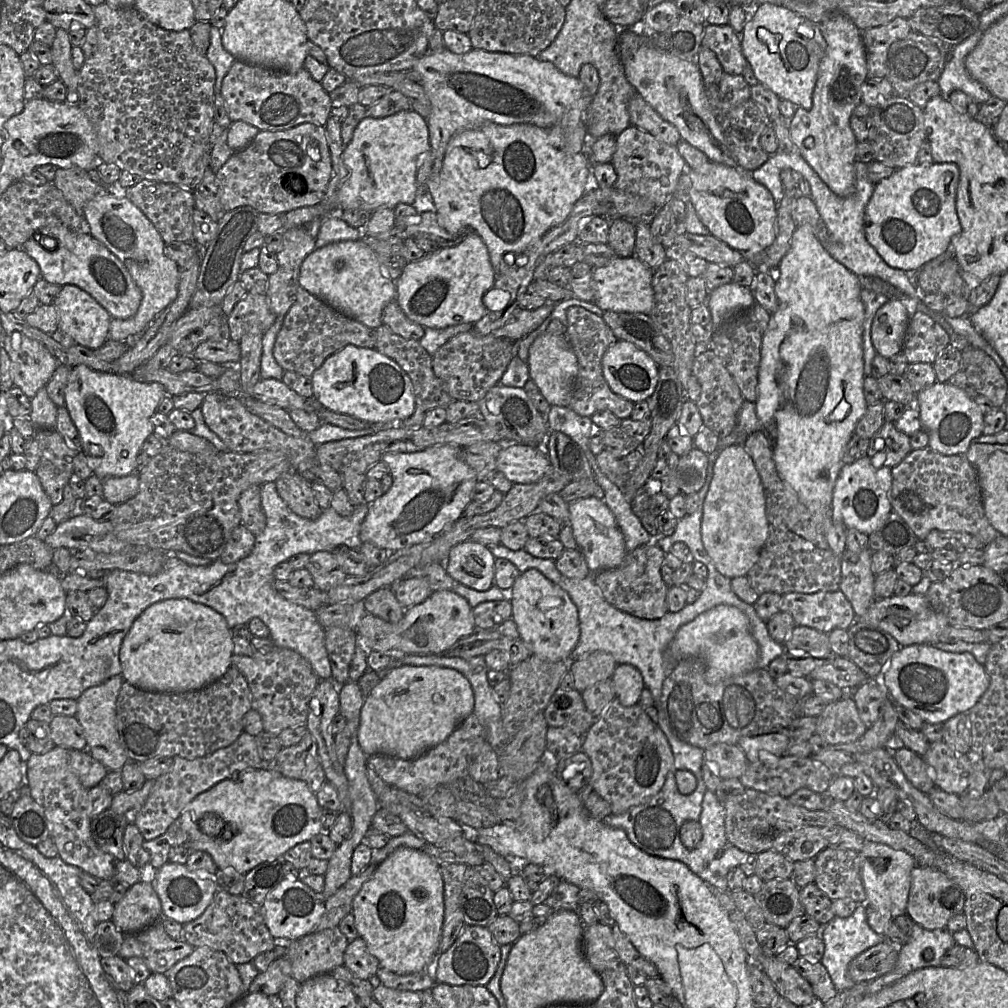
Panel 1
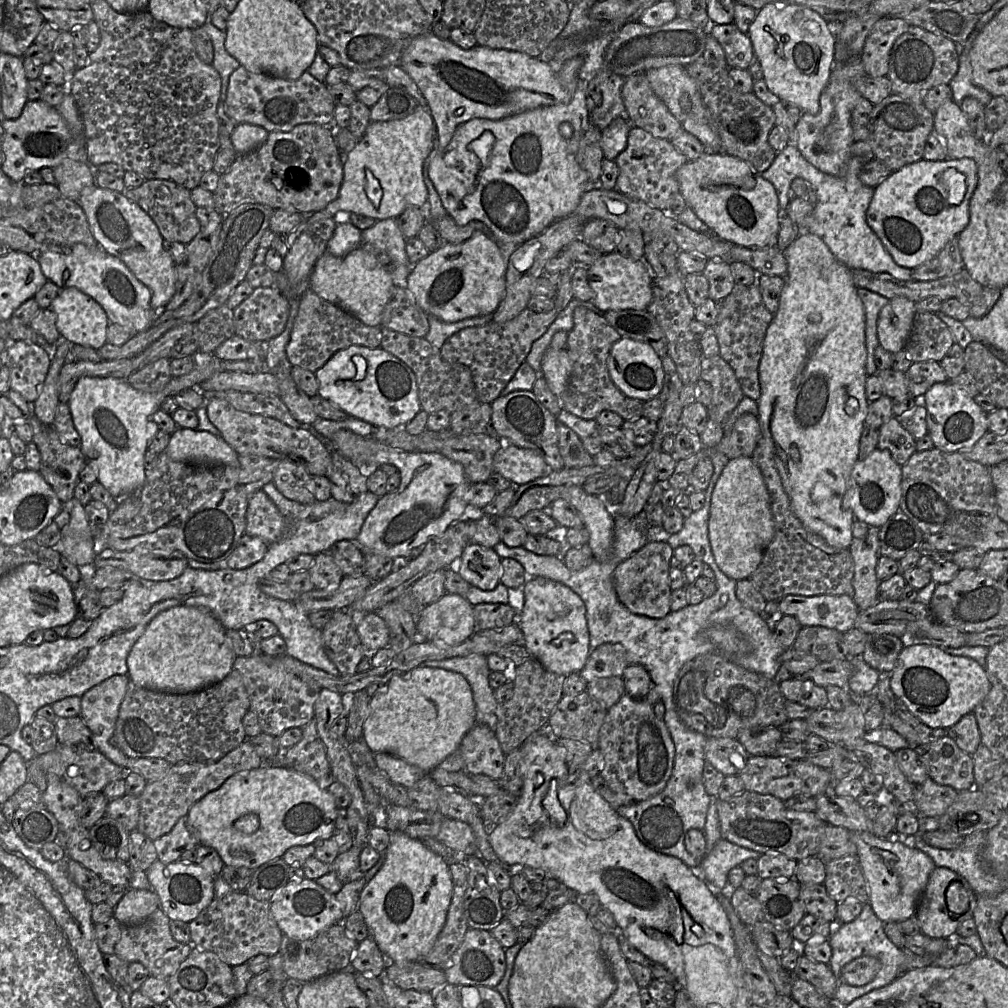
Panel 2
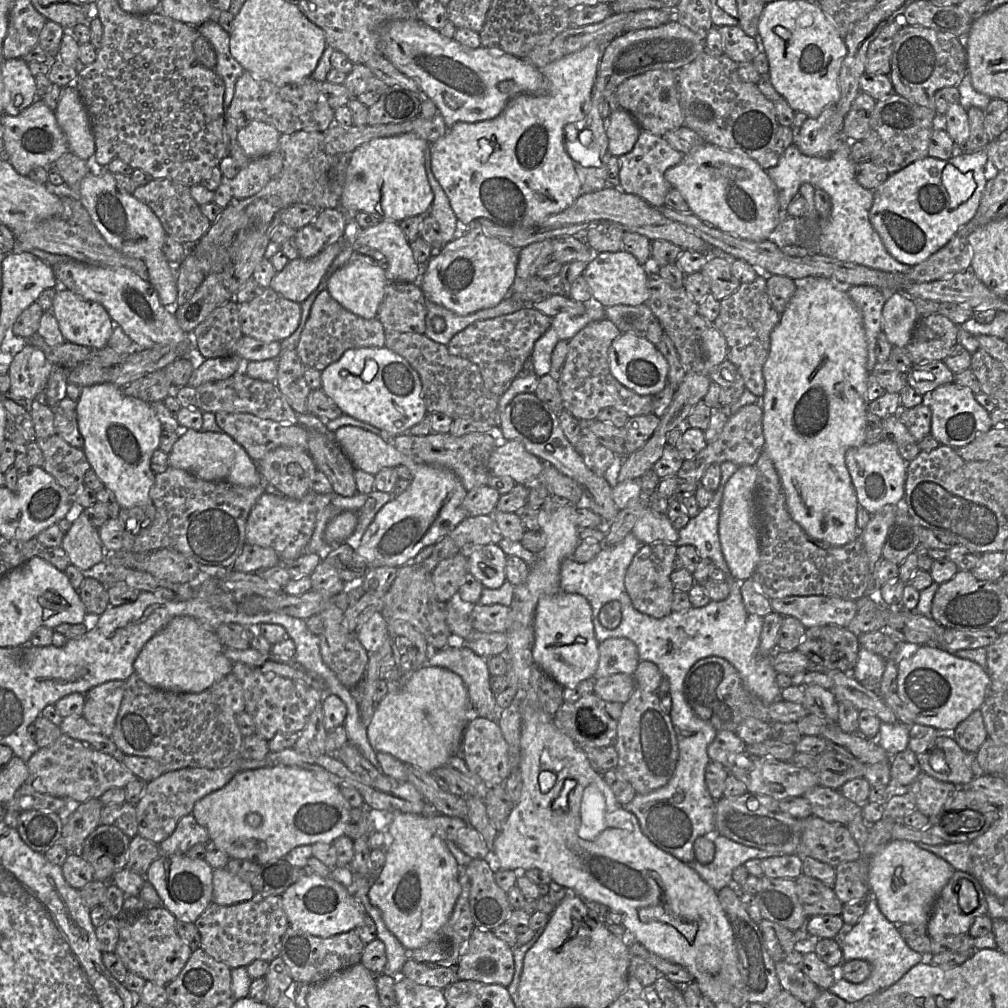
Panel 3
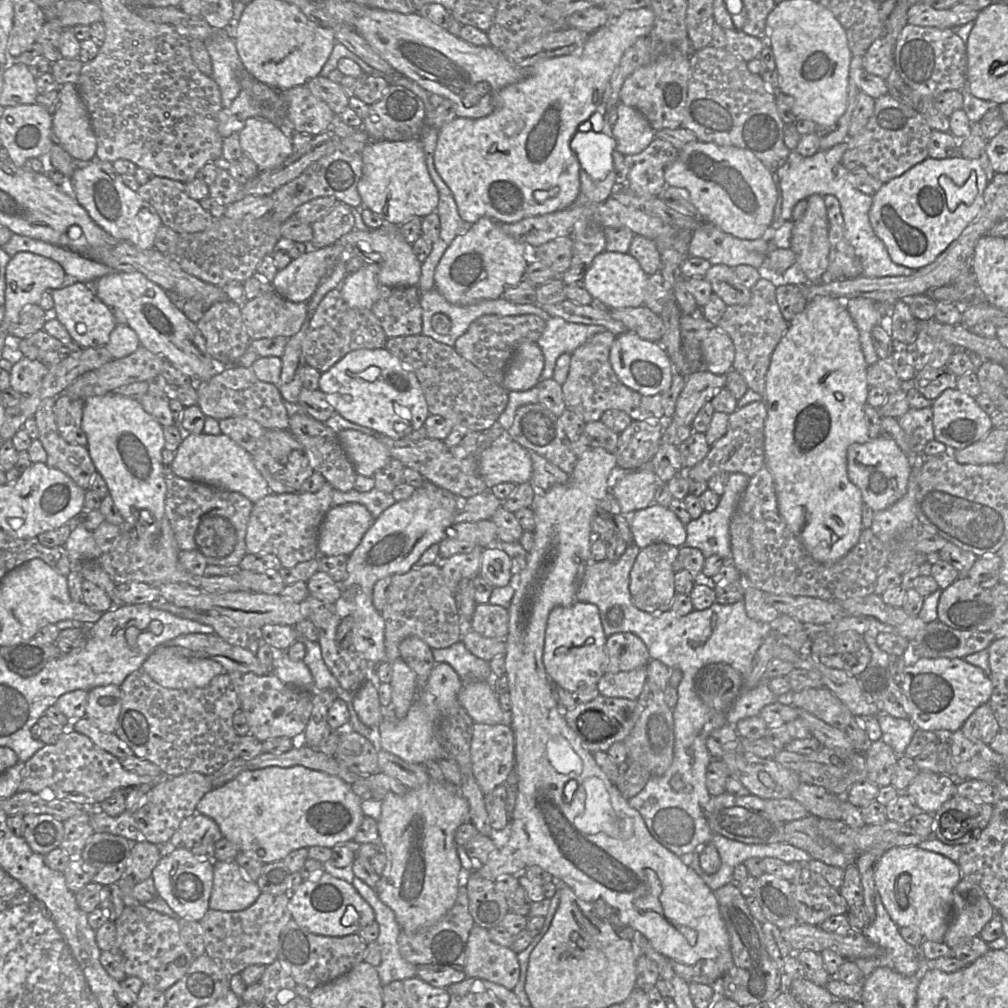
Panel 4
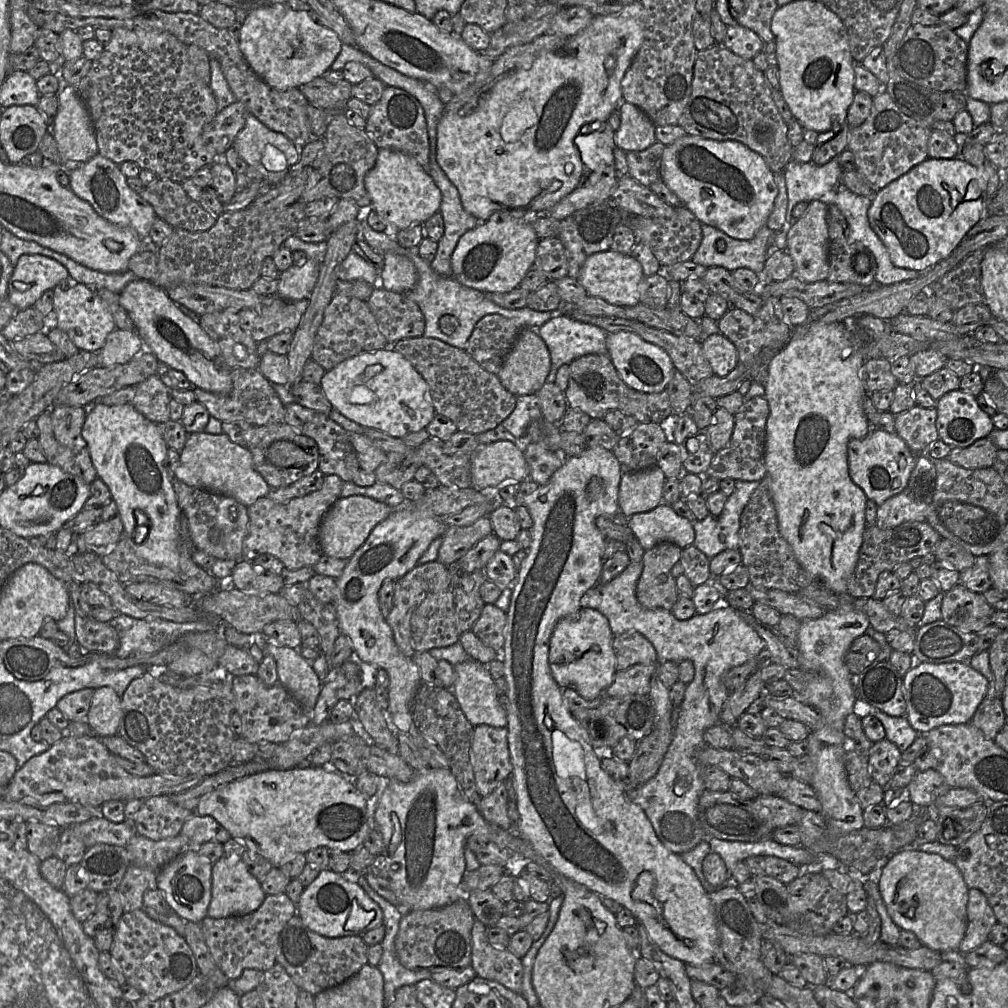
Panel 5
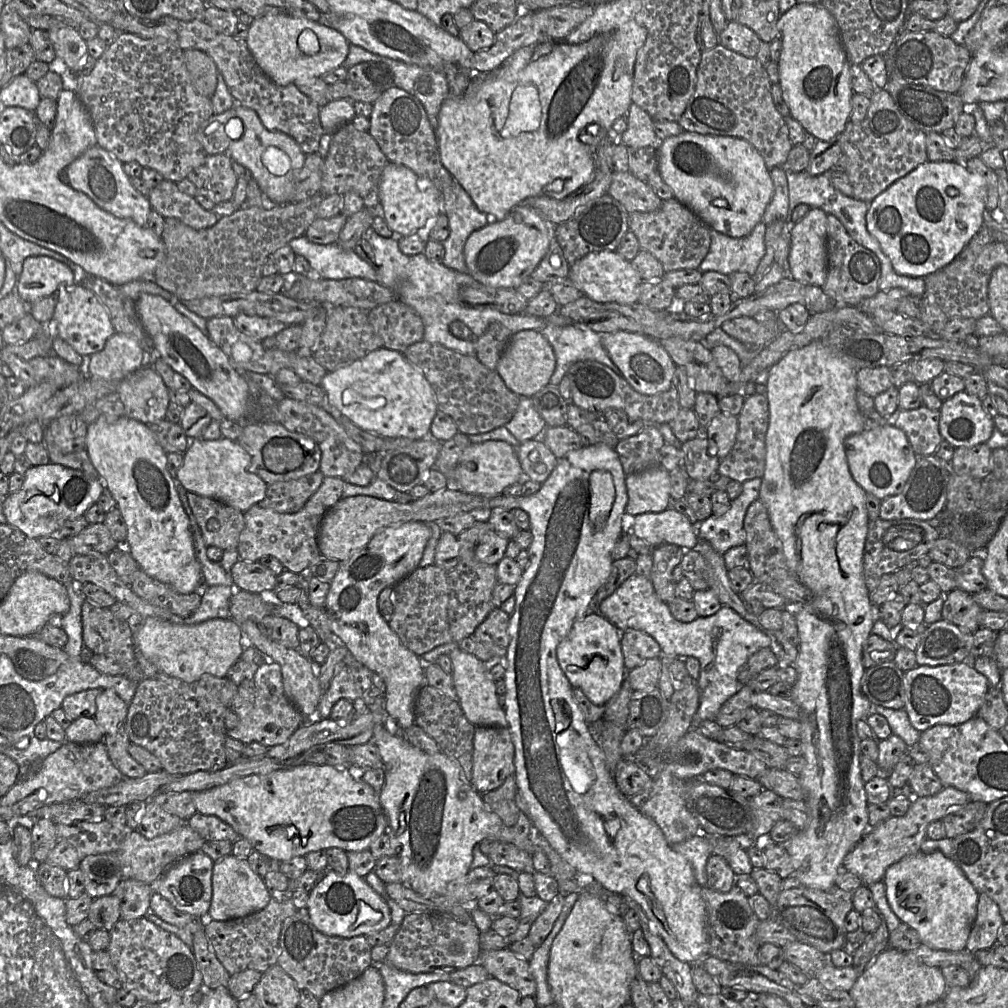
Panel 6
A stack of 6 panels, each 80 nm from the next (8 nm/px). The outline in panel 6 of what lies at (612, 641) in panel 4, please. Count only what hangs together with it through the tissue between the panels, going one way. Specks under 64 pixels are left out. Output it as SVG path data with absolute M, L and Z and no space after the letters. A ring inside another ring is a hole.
M628 629L620 635L624 666L627 671L643 664L646 660L661 657L659 644L647 633Z

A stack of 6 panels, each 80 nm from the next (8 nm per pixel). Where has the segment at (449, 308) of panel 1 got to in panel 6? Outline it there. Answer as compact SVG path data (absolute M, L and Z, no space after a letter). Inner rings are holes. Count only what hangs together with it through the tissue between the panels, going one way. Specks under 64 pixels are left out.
M527 205L515 207L505 219L488 223L470 234L464 246L468 273L491 287L517 288L547 253L554 238L554 226Z

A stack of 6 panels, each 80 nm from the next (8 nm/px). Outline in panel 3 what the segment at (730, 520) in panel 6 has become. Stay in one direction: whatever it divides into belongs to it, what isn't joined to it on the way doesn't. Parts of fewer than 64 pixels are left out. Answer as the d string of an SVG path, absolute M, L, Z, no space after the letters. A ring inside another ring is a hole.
M730 461L720 464L721 481L719 487L713 492L710 503L696 517L690 518L688 524L679 530L679 537L675 542L677 547L694 546L701 559L709 558L717 568L725 573L727 578L731 575L721 550L718 523L724 487L738 467L737 464Z

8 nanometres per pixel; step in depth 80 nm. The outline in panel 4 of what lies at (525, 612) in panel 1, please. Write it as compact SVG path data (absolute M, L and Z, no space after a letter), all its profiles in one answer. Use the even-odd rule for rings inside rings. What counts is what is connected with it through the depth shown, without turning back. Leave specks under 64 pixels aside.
M576 601L569 607L555 607L547 620L543 664L556 688L576 692L597 685L607 665L606 640L596 605Z

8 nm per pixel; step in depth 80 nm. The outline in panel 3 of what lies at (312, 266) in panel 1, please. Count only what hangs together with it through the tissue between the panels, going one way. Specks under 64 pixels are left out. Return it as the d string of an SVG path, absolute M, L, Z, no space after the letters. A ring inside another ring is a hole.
M355 253L344 266L328 276L326 290L348 311L365 319L373 319L377 317L387 284L383 266L367 255Z

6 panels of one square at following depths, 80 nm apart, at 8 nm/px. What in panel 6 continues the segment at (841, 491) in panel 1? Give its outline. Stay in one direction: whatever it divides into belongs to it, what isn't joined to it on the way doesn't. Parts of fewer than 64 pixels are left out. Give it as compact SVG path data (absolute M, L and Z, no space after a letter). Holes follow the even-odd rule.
M889 423L846 437L844 447L854 480L867 493L880 500L897 495L903 490L917 460L906 434Z

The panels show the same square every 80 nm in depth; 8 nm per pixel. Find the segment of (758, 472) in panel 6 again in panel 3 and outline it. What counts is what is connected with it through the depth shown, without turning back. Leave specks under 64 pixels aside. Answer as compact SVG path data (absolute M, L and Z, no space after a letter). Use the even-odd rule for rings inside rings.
M749 404L729 417L722 433L699 452L694 458L684 460L676 474L680 481L699 483L706 469L712 464L730 461L738 466L755 465L765 448L763 435L763 410L760 404Z

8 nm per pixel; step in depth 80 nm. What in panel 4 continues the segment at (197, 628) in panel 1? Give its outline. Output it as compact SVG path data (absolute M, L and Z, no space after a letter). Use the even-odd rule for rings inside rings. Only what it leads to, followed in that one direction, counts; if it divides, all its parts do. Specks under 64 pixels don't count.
M157 647L143 662L141 670L169 689L204 688L214 677L227 673L214 660L172 654L168 647Z

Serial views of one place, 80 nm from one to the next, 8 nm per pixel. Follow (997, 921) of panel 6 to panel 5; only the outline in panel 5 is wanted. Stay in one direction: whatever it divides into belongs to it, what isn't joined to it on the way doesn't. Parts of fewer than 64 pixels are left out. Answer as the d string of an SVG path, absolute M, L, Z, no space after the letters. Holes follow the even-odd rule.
M970 888L967 903L967 929L958 950L967 953L988 941L989 933L996 923L996 916L986 896L980 890Z

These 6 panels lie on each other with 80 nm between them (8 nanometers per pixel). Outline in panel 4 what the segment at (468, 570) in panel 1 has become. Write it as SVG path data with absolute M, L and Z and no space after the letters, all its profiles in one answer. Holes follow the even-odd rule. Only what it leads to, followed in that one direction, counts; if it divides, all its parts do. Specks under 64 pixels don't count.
M498 546L484 549L479 574L494 587L508 585L512 581L510 556Z

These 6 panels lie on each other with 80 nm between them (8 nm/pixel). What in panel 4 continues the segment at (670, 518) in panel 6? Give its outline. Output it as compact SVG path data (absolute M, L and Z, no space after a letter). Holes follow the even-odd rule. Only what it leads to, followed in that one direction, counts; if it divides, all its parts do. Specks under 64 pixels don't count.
M655 502L635 511L630 516L630 527L633 543L640 549L659 542L681 547L687 536L686 525L675 513Z

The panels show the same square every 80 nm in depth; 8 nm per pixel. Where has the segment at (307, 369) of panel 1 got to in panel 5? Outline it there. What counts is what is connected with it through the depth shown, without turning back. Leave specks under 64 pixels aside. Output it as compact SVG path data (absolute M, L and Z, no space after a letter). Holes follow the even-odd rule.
M336 293L325 308L323 321L315 336L311 359L329 371L342 361L360 353L377 351L388 346L375 316L366 301Z

